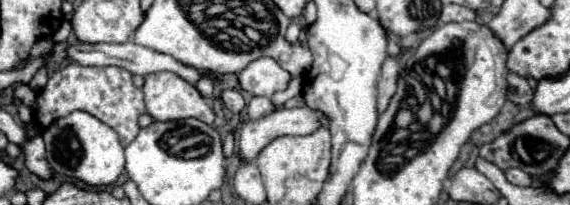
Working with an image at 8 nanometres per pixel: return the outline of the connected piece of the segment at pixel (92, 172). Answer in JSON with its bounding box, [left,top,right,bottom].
[43,111,125,185]

